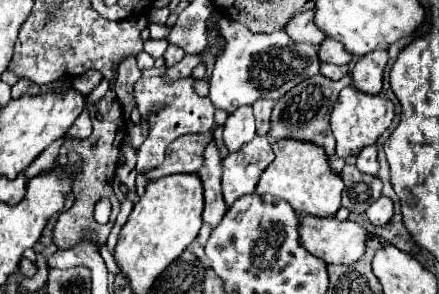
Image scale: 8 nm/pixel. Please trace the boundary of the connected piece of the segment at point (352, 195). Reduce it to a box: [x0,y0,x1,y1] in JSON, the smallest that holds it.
[342,166,382,212]

